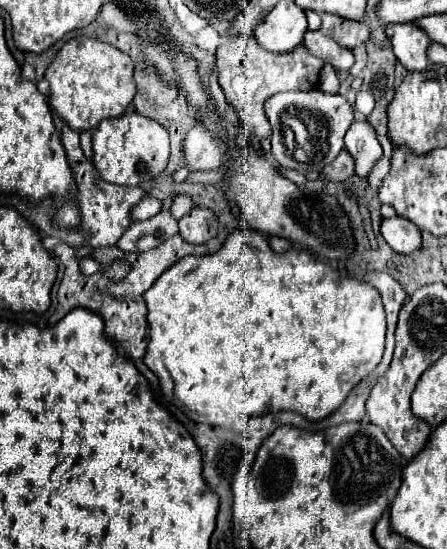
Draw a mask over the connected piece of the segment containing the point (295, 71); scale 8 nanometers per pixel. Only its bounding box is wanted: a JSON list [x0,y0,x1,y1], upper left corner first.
[216,36,322,138]

